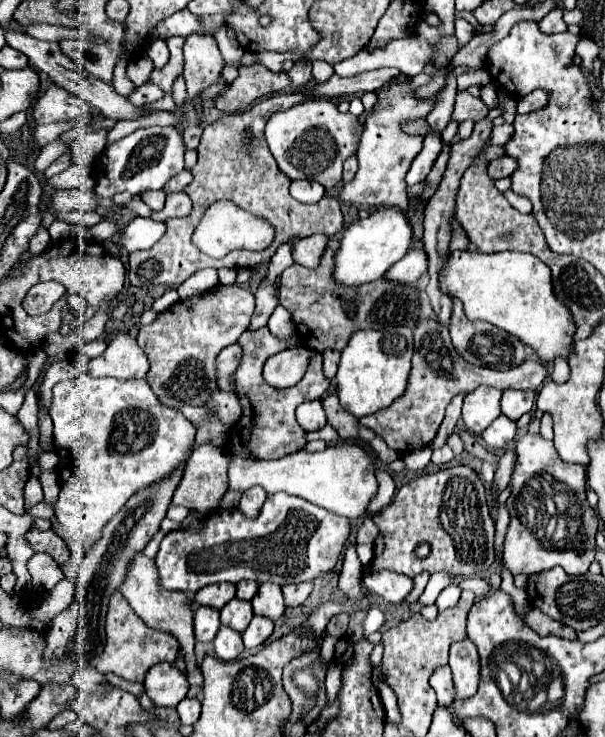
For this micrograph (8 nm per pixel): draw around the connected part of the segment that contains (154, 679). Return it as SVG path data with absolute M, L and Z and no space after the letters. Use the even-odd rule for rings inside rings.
M158 663L146 673L144 689L156 707L176 707L188 693L186 675L170 663Z

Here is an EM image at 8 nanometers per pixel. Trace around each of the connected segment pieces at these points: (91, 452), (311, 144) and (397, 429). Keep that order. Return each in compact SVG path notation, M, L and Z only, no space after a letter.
M82 375L82 377L76 377L72 381L62 381L58 385L54 385L54 397L52 397L52 409L50 409L50 417L54 421L54 449L56 453L60 455L60 463L58 463L58 477L62 481L62 487L60 487L60 495L58 495L58 501L56 501L56 521L60 523L62 527L62 533L60 537L64 539L68 551L70 551L70 561L68 565L78 565L90 551L92 547L96 545L96 541L100 539L102 535L102 527L126 505L126 501L140 489L144 487L150 487L154 483L160 483L164 479L170 479L174 475L174 471L186 461L186 457L190 455L190 451L194 449L194 435L196 435L196 429L194 425L176 409L170 409L170 407L164 407L156 395L152 393L150 385L146 383L146 379L128 379L128 381L118 381L114 377L102 377L102 379L94 379L94 377L88 377L88 375Z
M314 99L274 113L266 125L266 141L284 175L290 179L312 179L330 189L342 179L344 161L356 155L362 131L358 117L340 113L328 99Z
M420 319L414 327L414 357L412 357L412 369L408 375L406 393L402 393L390 407L366 415L360 419L360 423L368 429L372 429L378 437L386 441L388 447L410 453L422 447L428 447L434 439L448 403L458 393L474 391L480 385L496 387L500 391L506 389L538 389L548 375L546 363L536 361L524 361L522 365L510 369L510 371L494 371L486 367L474 367L468 361L464 361L456 349L452 347L448 327L442 325L438 319Z

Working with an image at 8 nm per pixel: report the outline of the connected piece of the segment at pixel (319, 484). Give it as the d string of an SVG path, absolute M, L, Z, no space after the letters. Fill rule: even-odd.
M342 443L334 447L326 447L316 453L290 453L276 461L252 461L242 457L230 457L228 467L228 489L244 491L254 485L266 489L266 493L286 491L290 495L302 497L318 507L324 507L336 515L342 515L350 521L360 519L366 511L374 493L378 493L376 469L372 455L358 443Z

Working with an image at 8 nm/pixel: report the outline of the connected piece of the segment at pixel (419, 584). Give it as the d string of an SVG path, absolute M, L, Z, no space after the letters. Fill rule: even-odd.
M420 573L420 575L414 577L414 589L412 589L412 593L406 597L406 603L414 603L414 601L422 595L428 579L430 579L430 573Z

